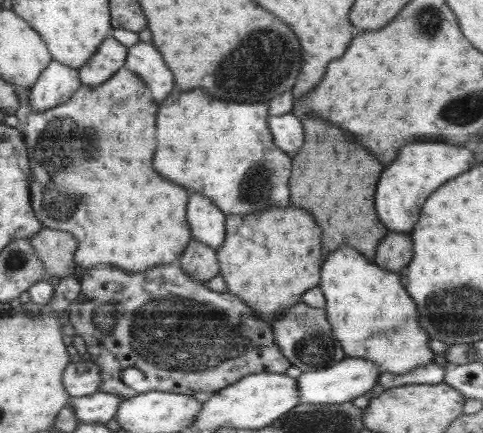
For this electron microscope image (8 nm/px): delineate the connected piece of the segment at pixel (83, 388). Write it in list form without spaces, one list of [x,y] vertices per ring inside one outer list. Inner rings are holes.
[[[90,358],[72,362],[64,368],[62,385],[71,397],[94,394],[102,384],[100,365]]]

